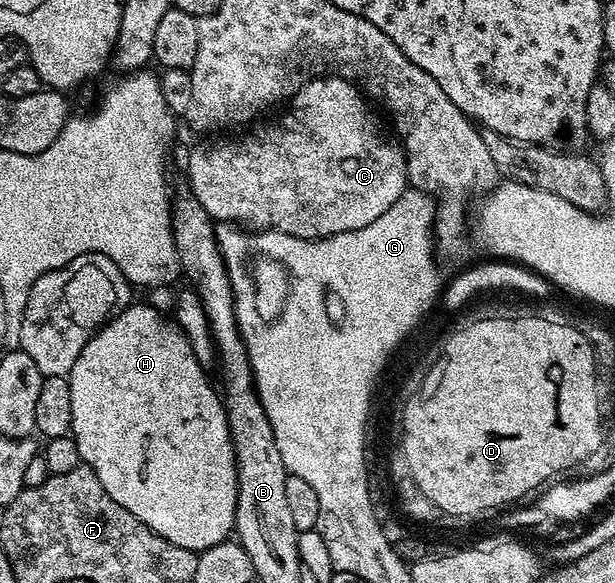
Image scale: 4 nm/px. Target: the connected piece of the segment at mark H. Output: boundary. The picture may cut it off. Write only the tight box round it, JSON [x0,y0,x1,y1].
[68,302,238,553]

